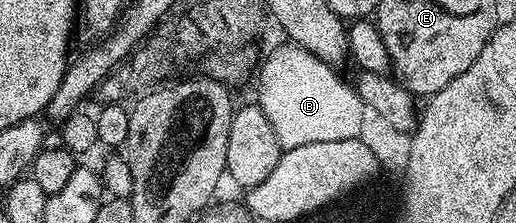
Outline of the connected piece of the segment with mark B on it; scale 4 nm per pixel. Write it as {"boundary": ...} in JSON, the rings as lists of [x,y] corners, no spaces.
{"boundary":[[[294,43],[279,45],[267,57],[263,70],[259,73],[259,97],[257,104],[263,108],[269,123],[273,123],[273,131],[277,131],[277,139],[284,150],[296,149],[305,143],[329,143],[337,139],[353,139],[362,134],[363,100],[355,92],[354,84],[342,81],[336,70],[317,59],[308,49]]]}

